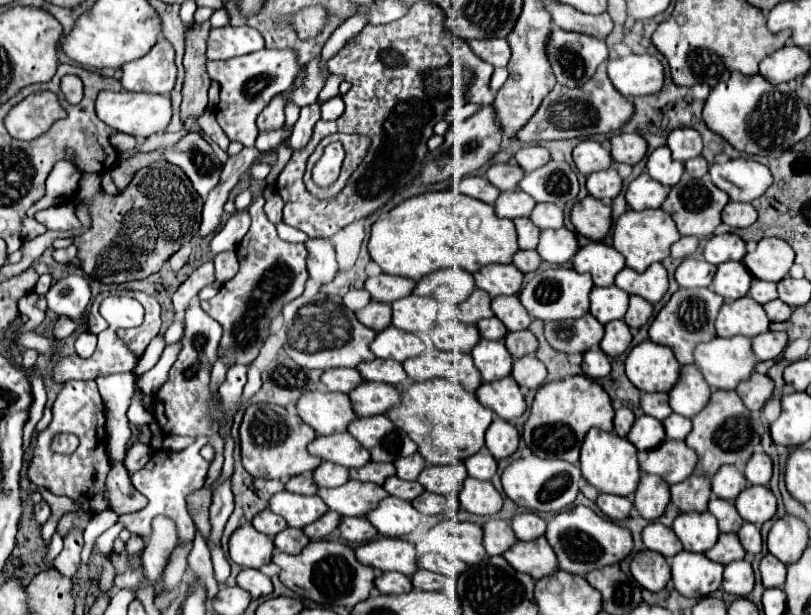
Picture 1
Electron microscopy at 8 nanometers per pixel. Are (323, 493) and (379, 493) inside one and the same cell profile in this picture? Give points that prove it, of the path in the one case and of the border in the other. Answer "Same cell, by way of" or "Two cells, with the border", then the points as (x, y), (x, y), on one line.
Same cell, by way of (351, 495)

